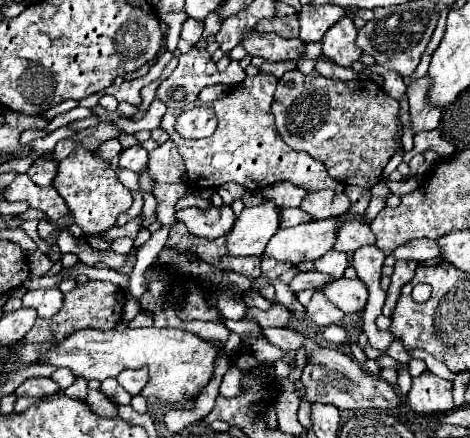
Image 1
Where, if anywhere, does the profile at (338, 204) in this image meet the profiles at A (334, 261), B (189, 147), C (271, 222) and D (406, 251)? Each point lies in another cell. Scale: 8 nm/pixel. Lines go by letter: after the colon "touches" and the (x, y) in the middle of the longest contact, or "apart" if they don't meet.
A: apart
B: touches (326, 189)
C: apart
D: apart

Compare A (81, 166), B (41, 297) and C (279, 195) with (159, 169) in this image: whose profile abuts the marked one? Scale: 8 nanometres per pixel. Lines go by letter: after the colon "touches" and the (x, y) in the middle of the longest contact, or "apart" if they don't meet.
A: apart
B: apart
C: apart

